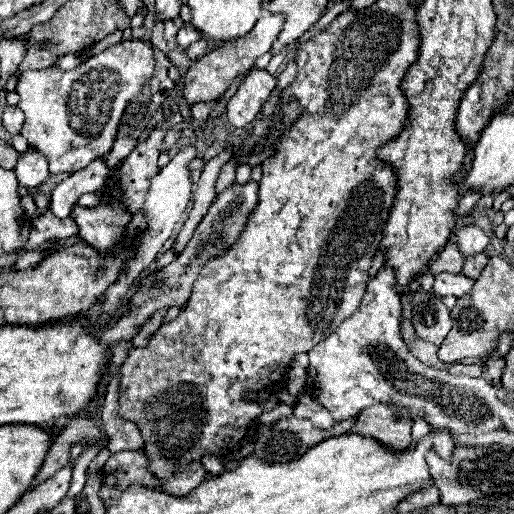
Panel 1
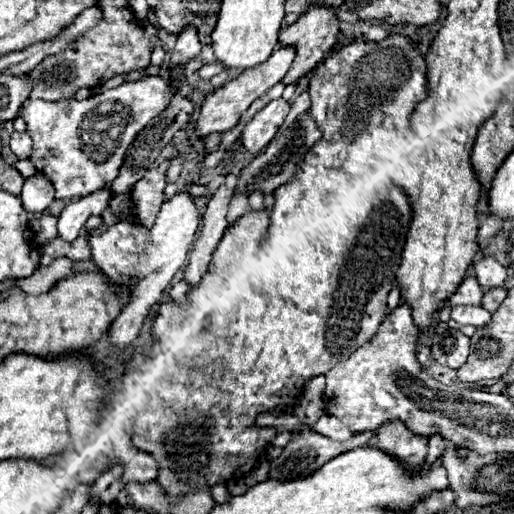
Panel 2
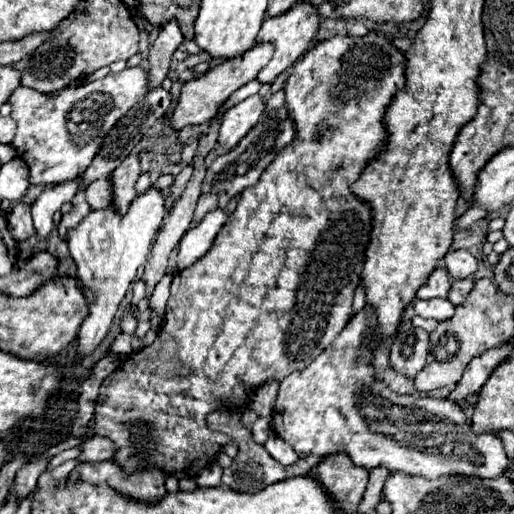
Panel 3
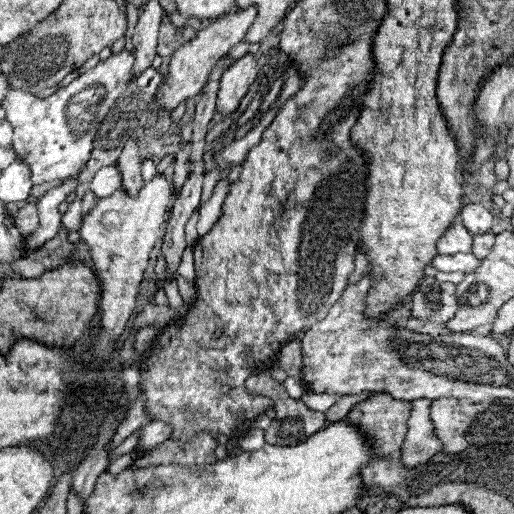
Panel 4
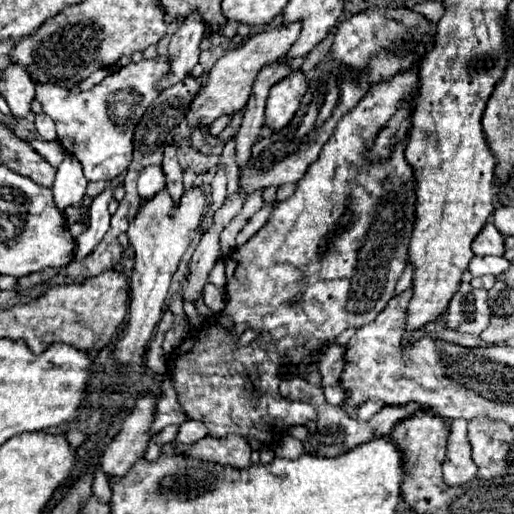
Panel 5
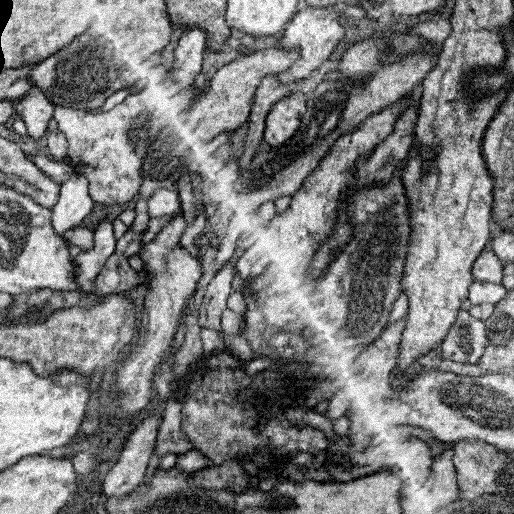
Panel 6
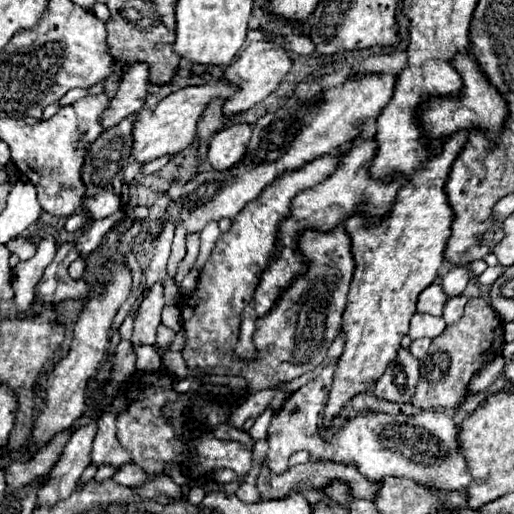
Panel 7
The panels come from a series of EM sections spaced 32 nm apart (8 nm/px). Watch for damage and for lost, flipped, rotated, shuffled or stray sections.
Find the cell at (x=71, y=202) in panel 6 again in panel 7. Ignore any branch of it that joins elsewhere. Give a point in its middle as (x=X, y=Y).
(x=23, y=211)

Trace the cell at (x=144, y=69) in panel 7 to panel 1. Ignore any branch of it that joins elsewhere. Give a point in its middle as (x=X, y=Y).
(x=167, y=7)

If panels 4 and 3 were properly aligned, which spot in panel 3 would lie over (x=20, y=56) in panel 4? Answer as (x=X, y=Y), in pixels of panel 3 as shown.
(x=30, y=57)

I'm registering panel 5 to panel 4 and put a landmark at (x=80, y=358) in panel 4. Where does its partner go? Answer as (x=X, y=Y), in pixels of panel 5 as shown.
(x=109, y=357)

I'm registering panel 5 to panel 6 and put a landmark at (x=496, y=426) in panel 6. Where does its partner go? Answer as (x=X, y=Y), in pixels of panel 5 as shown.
(x=505, y=400)

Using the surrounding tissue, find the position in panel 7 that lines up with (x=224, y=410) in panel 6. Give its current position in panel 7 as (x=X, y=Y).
(x=159, y=424)

